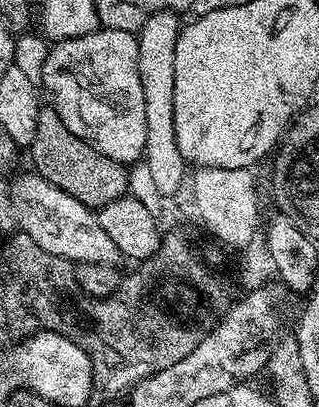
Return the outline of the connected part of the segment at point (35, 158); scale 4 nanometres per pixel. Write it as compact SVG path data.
M54 107L40 108L36 117L36 135L29 146L34 172L39 173L49 183L68 192L88 208L98 211L113 199L121 199L129 193L129 169L124 162L101 155L85 139L73 135Z

